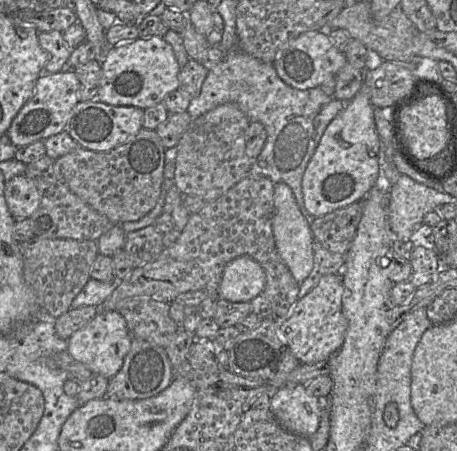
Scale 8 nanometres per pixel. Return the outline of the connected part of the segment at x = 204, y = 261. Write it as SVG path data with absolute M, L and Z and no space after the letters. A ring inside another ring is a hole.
M244 177L224 195L206 202L198 212L190 214L177 241L172 246L164 248L155 259L134 268L124 280L118 281L115 290L100 308L116 310L118 301L137 295L171 303L178 295L189 291L205 290L208 293L217 293L225 266L231 260L246 255L256 260L265 271L266 283L260 294L268 301L272 315L275 318L285 318L298 300L300 284L294 279L276 249L272 230L273 215L274 182L268 177Z

